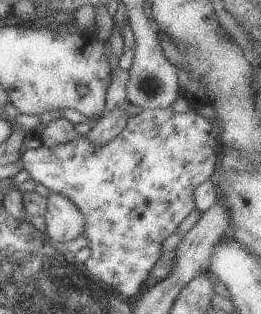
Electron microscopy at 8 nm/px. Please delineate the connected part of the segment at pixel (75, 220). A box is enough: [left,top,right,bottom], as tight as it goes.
[45,191,84,242]

